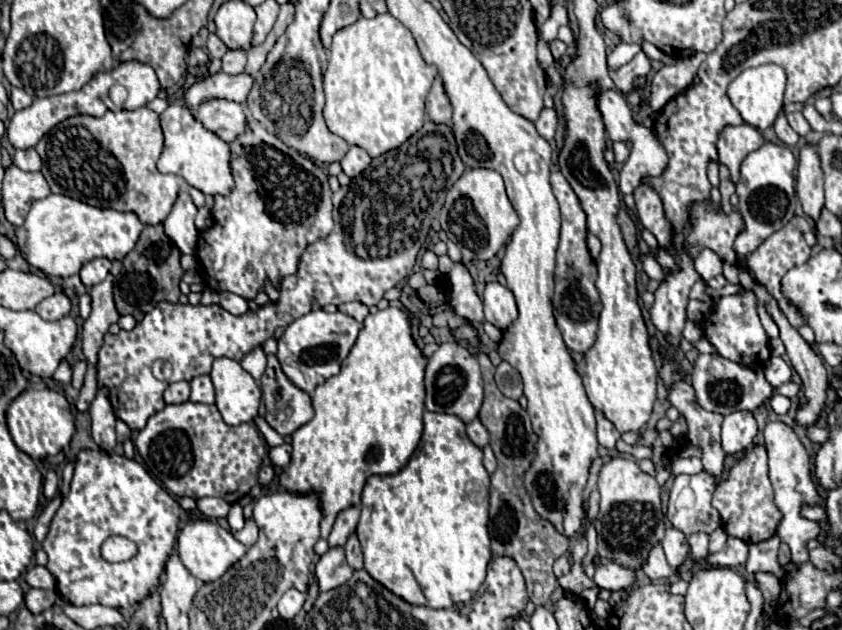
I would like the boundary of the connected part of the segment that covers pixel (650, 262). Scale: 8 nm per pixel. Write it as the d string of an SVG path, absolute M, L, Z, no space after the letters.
M647 255L643 259L642 269L652 280L661 282L664 279L664 271L662 267L658 264L657 260L651 255Z

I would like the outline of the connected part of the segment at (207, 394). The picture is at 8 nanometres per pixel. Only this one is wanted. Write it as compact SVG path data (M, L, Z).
M198 376L190 382L192 394L190 400L192 402L200 402L200 404L214 404L214 386L210 376Z

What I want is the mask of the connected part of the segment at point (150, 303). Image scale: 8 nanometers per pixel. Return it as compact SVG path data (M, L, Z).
M160 224L158 226L146 226L140 240L136 242L134 250L122 260L124 268L116 280L114 288L114 300L116 308L122 316L130 314L138 322L148 314L158 302L178 302L180 298L180 280L184 276L184 270L180 266L180 250L172 244L170 238L162 236Z

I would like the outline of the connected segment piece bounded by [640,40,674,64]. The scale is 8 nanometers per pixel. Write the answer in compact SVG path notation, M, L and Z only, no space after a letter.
M644 40L644 44L640 44L642 46L642 50L644 50L644 54L650 58L650 60L662 60L664 64L672 64L674 62L674 58L670 58L670 56L666 56L664 52L660 52L654 44L648 44L646 40Z

